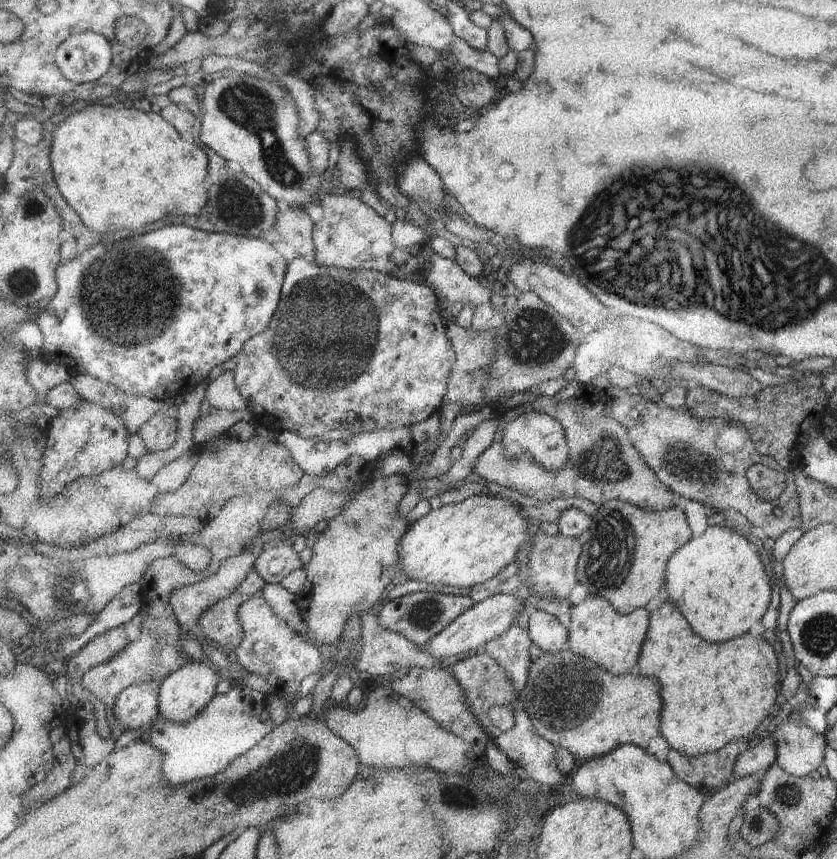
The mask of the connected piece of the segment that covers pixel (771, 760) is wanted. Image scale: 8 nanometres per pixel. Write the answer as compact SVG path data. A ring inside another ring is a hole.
M772 738L762 740L759 744L744 751L736 760L736 776L732 779L739 779L748 775L753 775L758 770L768 770L775 763L775 742Z

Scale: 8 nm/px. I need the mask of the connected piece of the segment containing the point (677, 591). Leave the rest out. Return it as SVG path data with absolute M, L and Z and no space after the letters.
M707 525L702 535L692 538L692 542L686 544L671 558L664 599L674 602L676 606L680 604L684 616L692 620L692 628L696 628L696 632L700 632L700 636L704 636L706 640L724 642L734 636L742 636L744 632L752 632L752 628L756 628L756 622L766 614L772 589L755 543L756 540L748 540L748 536L736 530L733 532L729 527Z

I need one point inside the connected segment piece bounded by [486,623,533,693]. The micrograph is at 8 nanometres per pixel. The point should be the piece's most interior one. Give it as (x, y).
(512, 651)

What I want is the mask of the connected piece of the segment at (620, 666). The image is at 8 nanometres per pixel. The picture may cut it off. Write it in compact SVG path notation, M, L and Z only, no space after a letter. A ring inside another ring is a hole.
M589 595L586 600L573 607L571 632L571 650L580 656L589 658L616 674L624 676L639 671L643 655L643 646L648 640L651 628L651 614L646 608L624 614L616 610L611 600L603 596Z

